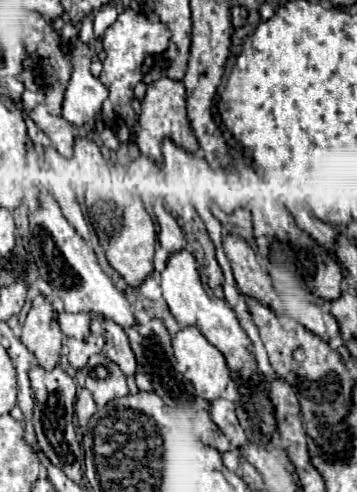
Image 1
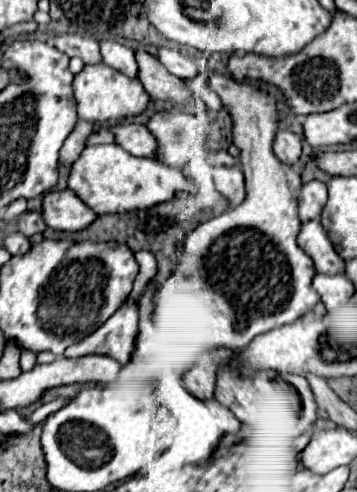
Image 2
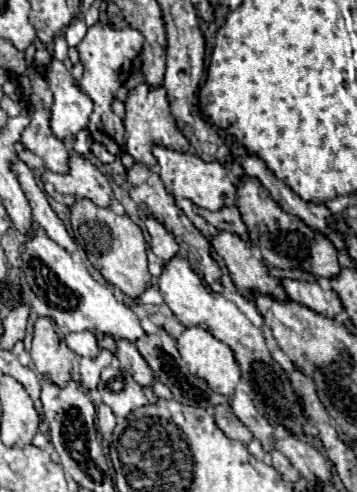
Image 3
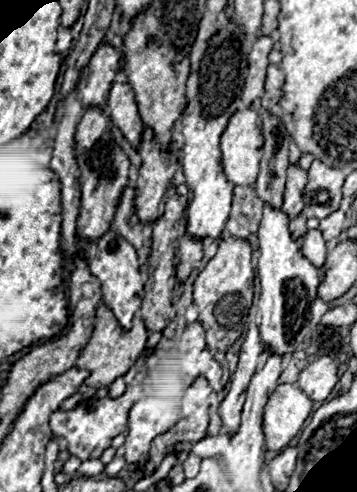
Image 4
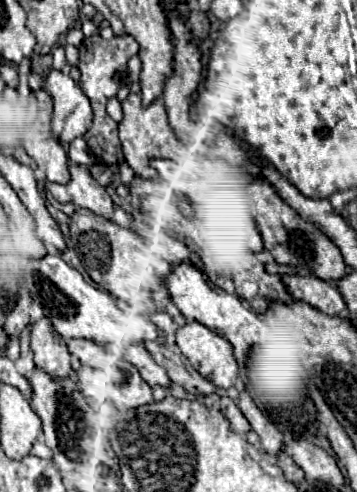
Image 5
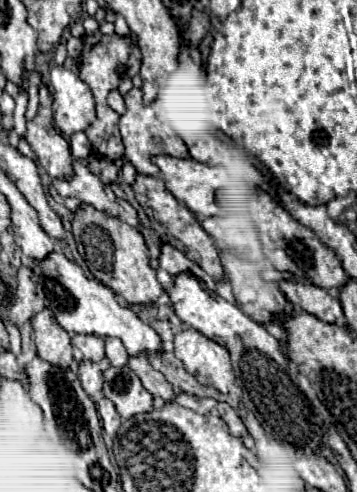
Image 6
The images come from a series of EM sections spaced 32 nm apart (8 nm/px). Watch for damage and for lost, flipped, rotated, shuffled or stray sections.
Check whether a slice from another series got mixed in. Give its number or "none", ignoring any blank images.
2

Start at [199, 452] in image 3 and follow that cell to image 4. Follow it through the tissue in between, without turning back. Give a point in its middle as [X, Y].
[341, 92]

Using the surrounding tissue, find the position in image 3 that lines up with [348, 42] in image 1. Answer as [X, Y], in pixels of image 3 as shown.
[320, 15]

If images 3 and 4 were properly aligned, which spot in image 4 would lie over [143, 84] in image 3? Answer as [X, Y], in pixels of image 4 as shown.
[84, 382]

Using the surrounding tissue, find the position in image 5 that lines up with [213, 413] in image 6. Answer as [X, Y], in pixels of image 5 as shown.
[215, 407]

